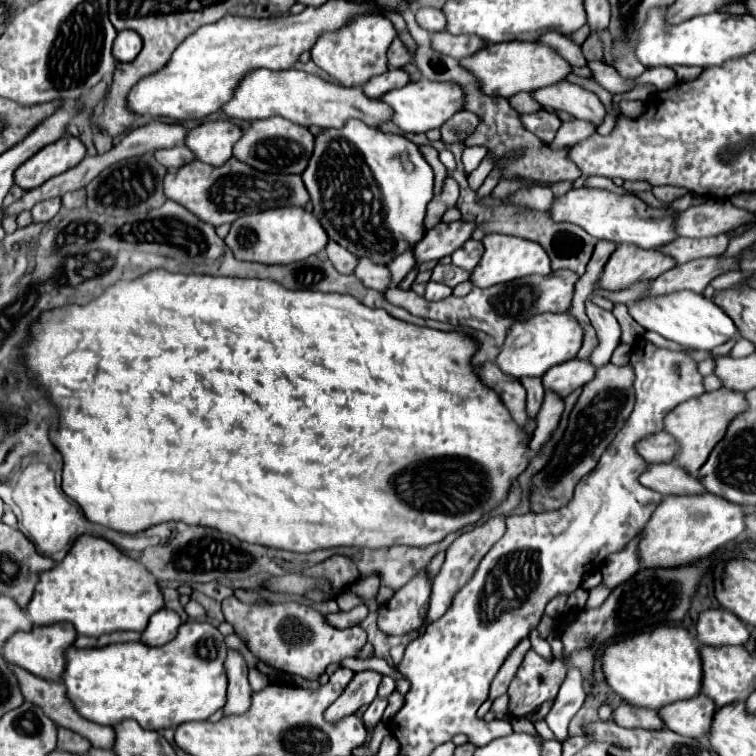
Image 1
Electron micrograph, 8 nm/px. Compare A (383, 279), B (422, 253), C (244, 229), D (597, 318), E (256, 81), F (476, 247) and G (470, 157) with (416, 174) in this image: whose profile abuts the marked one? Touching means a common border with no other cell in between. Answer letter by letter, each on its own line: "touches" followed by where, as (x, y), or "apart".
A: touches (372, 261)
B: touches (420, 240)
C: touches (321, 225)
D: apart
E: touches (356, 119)
F: apart
G: apart

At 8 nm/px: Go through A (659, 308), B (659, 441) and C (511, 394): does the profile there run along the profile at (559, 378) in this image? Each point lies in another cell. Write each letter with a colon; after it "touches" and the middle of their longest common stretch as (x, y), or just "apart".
A: apart
B: apart
C: apart

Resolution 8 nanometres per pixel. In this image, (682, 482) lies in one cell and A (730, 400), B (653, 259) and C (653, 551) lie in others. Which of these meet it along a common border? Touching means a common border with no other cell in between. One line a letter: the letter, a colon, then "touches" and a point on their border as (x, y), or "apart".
A: touches (683, 469)
B: apart
C: touches (686, 494)

